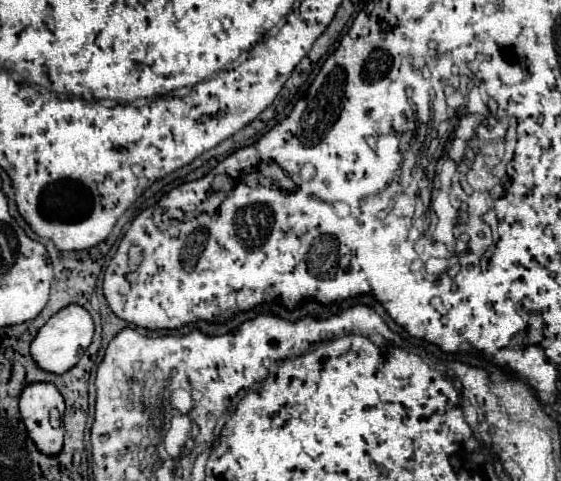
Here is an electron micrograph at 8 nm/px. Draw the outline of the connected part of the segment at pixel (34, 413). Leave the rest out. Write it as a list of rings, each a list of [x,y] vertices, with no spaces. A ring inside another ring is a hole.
[[[50,382],[28,384],[20,396],[20,414],[26,430],[40,452],[58,454],[62,450],[64,430],[54,430],[48,422],[52,408],[64,410],[64,398]]]

